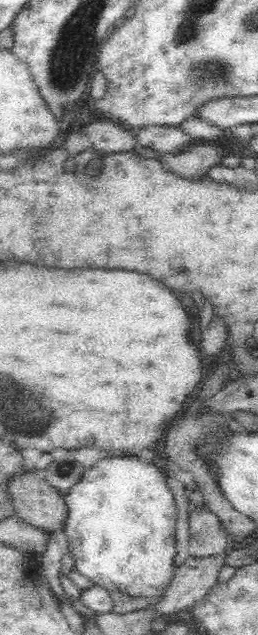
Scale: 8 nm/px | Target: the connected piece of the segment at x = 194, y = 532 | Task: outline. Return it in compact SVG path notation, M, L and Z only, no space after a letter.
M203 503L193 506L188 524L188 558L212 557L228 548L226 530L219 518Z

